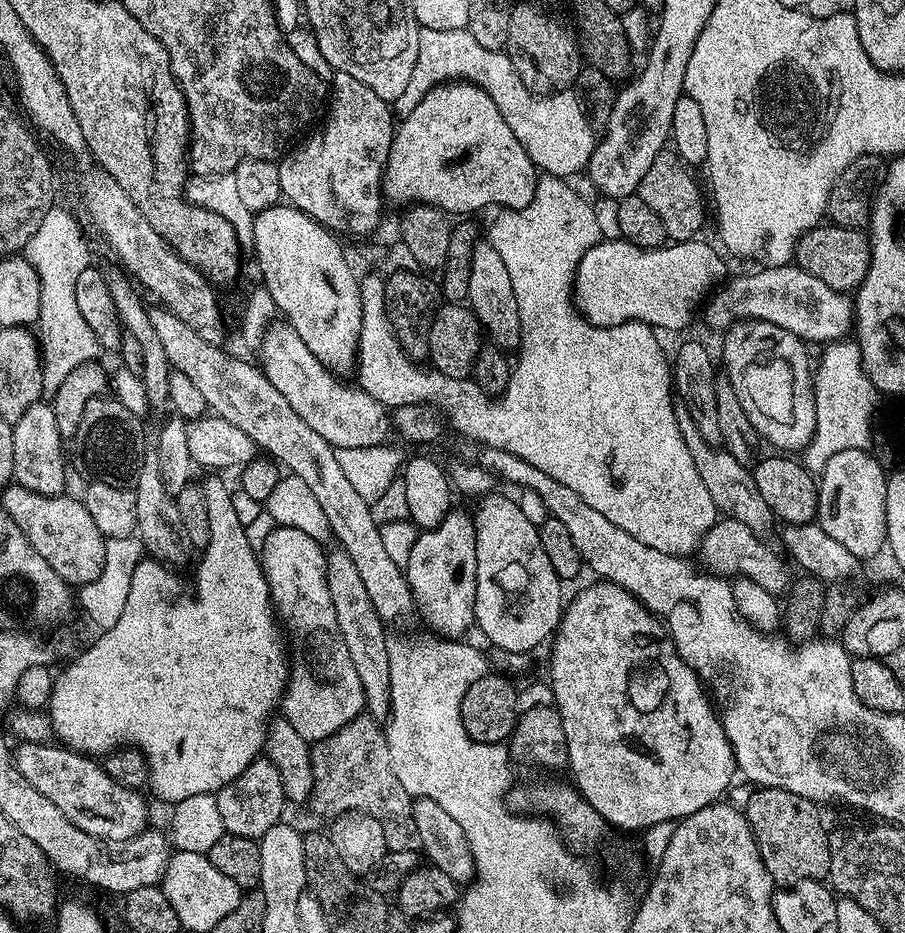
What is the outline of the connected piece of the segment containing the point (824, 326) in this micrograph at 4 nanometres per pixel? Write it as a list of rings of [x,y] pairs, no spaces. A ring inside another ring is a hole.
[[[795,263],[783,264],[777,268],[761,267],[752,271],[756,272],[749,276],[736,276],[732,281],[729,279],[703,305],[702,316],[704,312],[704,320],[710,327],[727,330],[741,320],[761,320],[782,326],[782,330],[790,330],[790,334],[799,340],[813,340],[817,346],[833,340],[843,340],[853,331],[853,301],[845,293],[826,286],[822,278],[814,278],[814,274],[796,267]]]

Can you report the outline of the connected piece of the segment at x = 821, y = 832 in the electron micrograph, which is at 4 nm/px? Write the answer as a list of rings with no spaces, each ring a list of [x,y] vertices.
[[[757,787],[753,792],[756,793],[754,793],[753,796],[749,798],[748,805],[743,805],[742,811],[745,818],[747,818],[747,820],[750,822],[750,830],[754,834],[758,850],[762,854],[762,862],[766,866],[768,873],[772,875],[773,881],[775,881],[775,883],[780,886],[791,886],[797,884],[798,882],[802,882],[803,880],[823,881],[825,877],[827,877],[828,871],[830,870],[830,846],[828,845],[829,829],[827,827],[824,828],[823,822],[820,821],[821,809],[818,807],[818,805],[815,804],[813,800],[802,798],[802,794],[790,794],[790,790]]]

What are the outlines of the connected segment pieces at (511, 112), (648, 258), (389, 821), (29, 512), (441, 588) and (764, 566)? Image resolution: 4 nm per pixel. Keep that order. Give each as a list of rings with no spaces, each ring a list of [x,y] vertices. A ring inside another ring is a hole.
[[[421,28],[418,34],[418,59],[414,61],[414,70],[410,74],[410,82],[406,82],[406,90],[402,90],[394,101],[395,107],[404,108],[405,113],[412,112],[431,88],[449,82],[467,82],[486,90],[486,94],[494,98],[494,106],[498,106],[502,118],[506,118],[506,126],[514,130],[514,138],[522,142],[522,150],[530,154],[541,173],[572,178],[575,172],[583,173],[587,169],[598,136],[588,120],[583,100],[575,91],[536,96],[525,84],[514,82],[507,51],[486,50],[486,46],[478,43],[467,28]]]
[[[700,238],[669,242],[662,248],[639,248],[626,239],[615,239],[605,239],[590,250],[586,250],[582,262],[578,262],[576,267],[574,281],[576,311],[599,328],[609,328],[625,324],[627,320],[636,320],[640,324],[648,324],[654,330],[669,328],[670,331],[676,332],[691,322],[692,315],[695,312],[697,315],[705,297],[725,279],[723,260],[725,257],[719,251],[716,253],[710,245],[703,244]]]
[[[362,714],[330,738],[311,745],[314,786],[310,808],[320,816],[335,818],[347,812],[370,814],[382,822],[386,842],[393,852],[416,852],[420,848],[418,826],[414,826],[413,797],[402,790],[394,765],[390,763],[390,746],[385,729],[371,716]]]
[[[11,483],[3,489],[2,507],[14,522],[18,522],[18,530],[26,534],[30,546],[46,558],[46,563],[69,586],[83,586],[94,582],[98,574],[102,574],[102,566],[106,562],[106,537],[102,530],[90,518],[90,510],[86,510],[83,499],[76,500],[69,494],[47,496],[34,494],[18,483]]]
[[[448,511],[442,522],[421,531],[406,569],[419,615],[425,616],[440,638],[460,638],[476,618],[478,524],[464,512]]]
[[[731,518],[717,519],[711,530],[700,540],[698,555],[701,561],[699,560],[699,563],[713,576],[725,578],[745,576],[750,578],[750,582],[758,582],[758,586],[770,590],[770,594],[779,597],[787,593],[790,587],[789,561],[783,555],[780,557],[764,540],[767,539],[752,532],[750,526],[742,522]]]

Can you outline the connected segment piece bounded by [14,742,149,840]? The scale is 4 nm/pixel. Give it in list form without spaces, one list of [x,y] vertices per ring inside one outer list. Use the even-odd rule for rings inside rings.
[[[24,742],[19,747],[14,755],[22,778],[26,778],[38,794],[50,798],[50,802],[54,802],[54,806],[58,806],[58,810],[78,826],[78,830],[86,830],[86,834],[97,836],[99,840],[125,840],[140,835],[149,827],[148,804],[140,797],[141,793],[118,783],[104,769],[103,763],[52,742]]]

